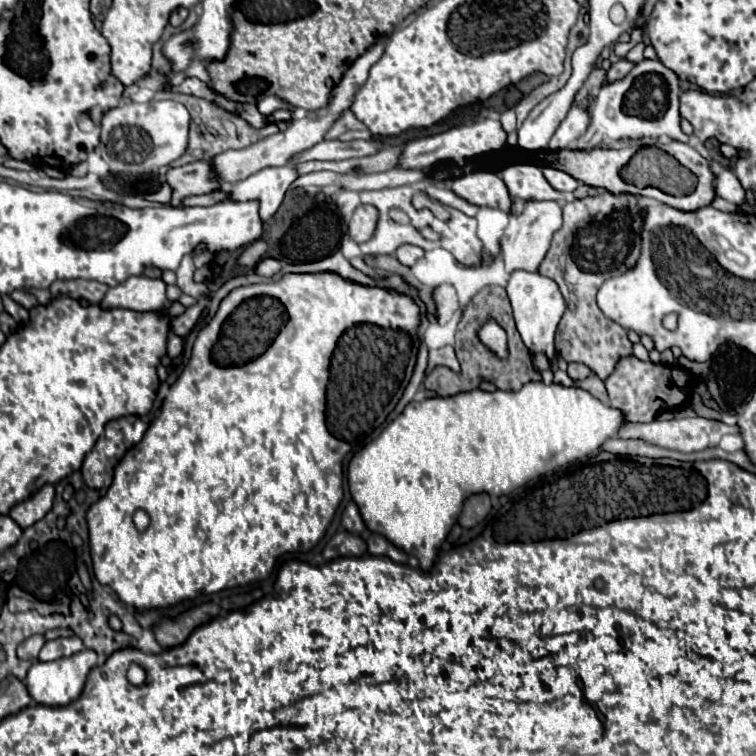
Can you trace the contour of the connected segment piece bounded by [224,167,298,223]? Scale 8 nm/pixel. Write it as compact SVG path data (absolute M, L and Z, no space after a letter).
M282 167L282 169L262 169L248 179L236 181L226 189L228 201L258 201L258 213L260 221L266 223L276 209L280 207L284 193L288 191L290 183L298 177L294 167Z

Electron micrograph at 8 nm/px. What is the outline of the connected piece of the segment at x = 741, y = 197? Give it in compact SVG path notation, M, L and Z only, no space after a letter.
M722 169L722 173L716 175L714 187L716 187L716 195L718 195L718 197L722 197L722 199L734 203L736 207L740 207L740 203L746 201L746 191L744 191L744 187L740 185L738 177L736 177L732 171L728 171L728 169Z

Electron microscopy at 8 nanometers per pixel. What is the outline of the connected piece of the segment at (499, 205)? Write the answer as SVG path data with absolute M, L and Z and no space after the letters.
M474 171L470 175L454 179L452 191L472 205L494 207L502 211L510 211L512 207L504 181L490 171Z

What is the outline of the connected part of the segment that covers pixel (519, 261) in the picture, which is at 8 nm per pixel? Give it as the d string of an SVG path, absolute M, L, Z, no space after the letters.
M526 201L524 211L520 215L510 215L510 223L502 237L502 261L508 273L516 269L536 271L542 263L554 231L562 227L562 209L556 201Z

